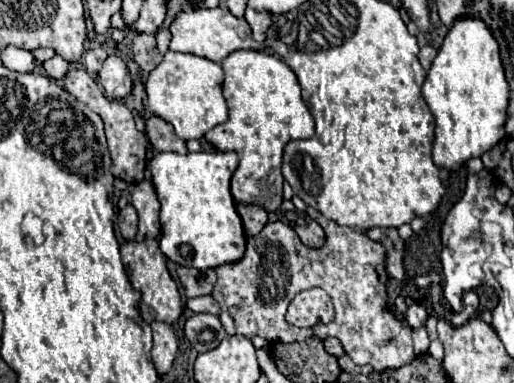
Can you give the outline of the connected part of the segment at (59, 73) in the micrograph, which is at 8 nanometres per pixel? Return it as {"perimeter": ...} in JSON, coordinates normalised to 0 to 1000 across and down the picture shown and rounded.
{"perimeter":[[[109,144],[109,149],[101,149],[97,159],[86,159],[82,175],[86,175],[86,185],[89,185],[93,201],[101,201],[101,206],[121,206],[121,201],[132,191],[134,164],[121,154],[121,149]]]}

